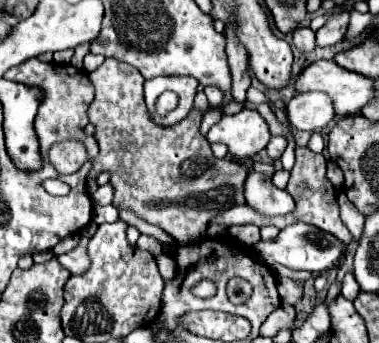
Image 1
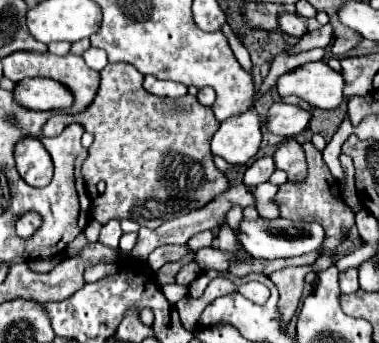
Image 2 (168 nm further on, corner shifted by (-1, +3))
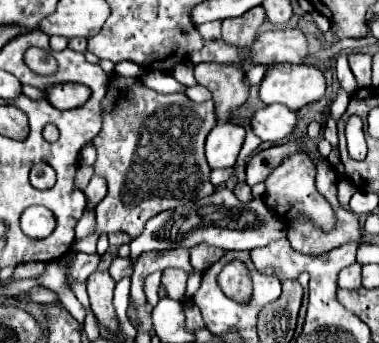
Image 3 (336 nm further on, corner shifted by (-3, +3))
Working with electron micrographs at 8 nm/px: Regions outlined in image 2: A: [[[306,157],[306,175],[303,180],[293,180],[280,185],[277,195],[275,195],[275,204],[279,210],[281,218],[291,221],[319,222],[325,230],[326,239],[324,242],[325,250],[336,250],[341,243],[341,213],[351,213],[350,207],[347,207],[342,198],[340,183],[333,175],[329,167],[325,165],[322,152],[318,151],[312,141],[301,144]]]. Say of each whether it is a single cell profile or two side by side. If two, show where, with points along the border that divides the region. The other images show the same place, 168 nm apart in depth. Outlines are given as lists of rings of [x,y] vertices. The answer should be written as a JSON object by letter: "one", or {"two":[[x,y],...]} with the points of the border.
{"A":"one"}

